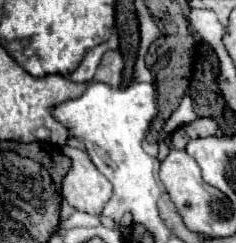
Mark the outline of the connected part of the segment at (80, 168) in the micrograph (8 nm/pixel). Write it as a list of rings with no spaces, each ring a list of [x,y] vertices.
[[[64,146],[62,152],[72,160],[72,168],[62,182],[62,196],[70,206],[88,214],[98,214],[112,196],[112,184],[98,172],[84,150]]]

